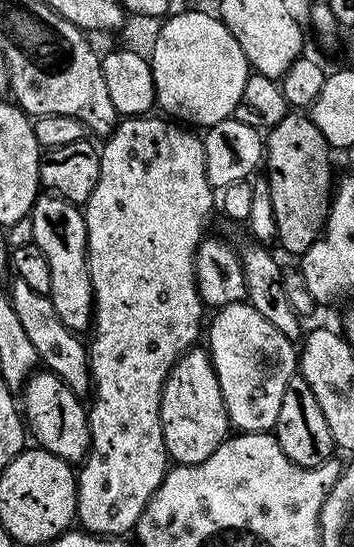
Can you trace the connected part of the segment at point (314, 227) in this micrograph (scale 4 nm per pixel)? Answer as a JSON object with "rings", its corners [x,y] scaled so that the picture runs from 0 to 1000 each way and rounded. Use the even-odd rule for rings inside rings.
{"rings":[[[814,208],[751,243],[749,320],[780,400],[782,446],[833,472],[859,468],[873,450],[884,450],[884,442],[912,430],[912,417],[924,411],[941,338],[952,329],[935,309],[935,283],[938,269],[876,210]]]}

